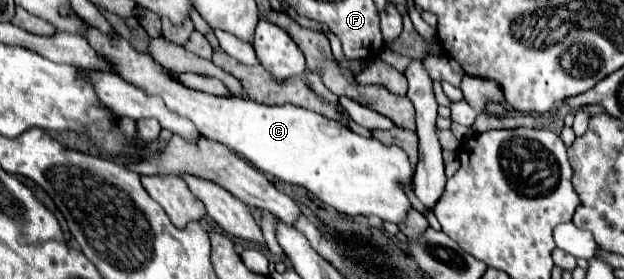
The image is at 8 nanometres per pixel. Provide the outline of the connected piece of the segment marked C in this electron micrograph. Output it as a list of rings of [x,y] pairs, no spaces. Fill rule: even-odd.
[[[95,27],[87,29],[87,41],[99,53],[105,53],[109,61],[115,61],[115,67],[125,81],[145,89],[149,95],[161,97],[169,109],[191,119],[203,137],[227,145],[259,171],[287,183],[303,185],[339,213],[375,215],[395,225],[405,223],[411,211],[405,187],[413,183],[415,169],[407,153],[397,145],[385,145],[375,137],[357,135],[341,121],[327,119],[293,103],[261,105],[253,99],[217,97],[185,89],[173,81],[169,71],[157,65],[153,57],[133,51],[123,37],[109,39]]]

